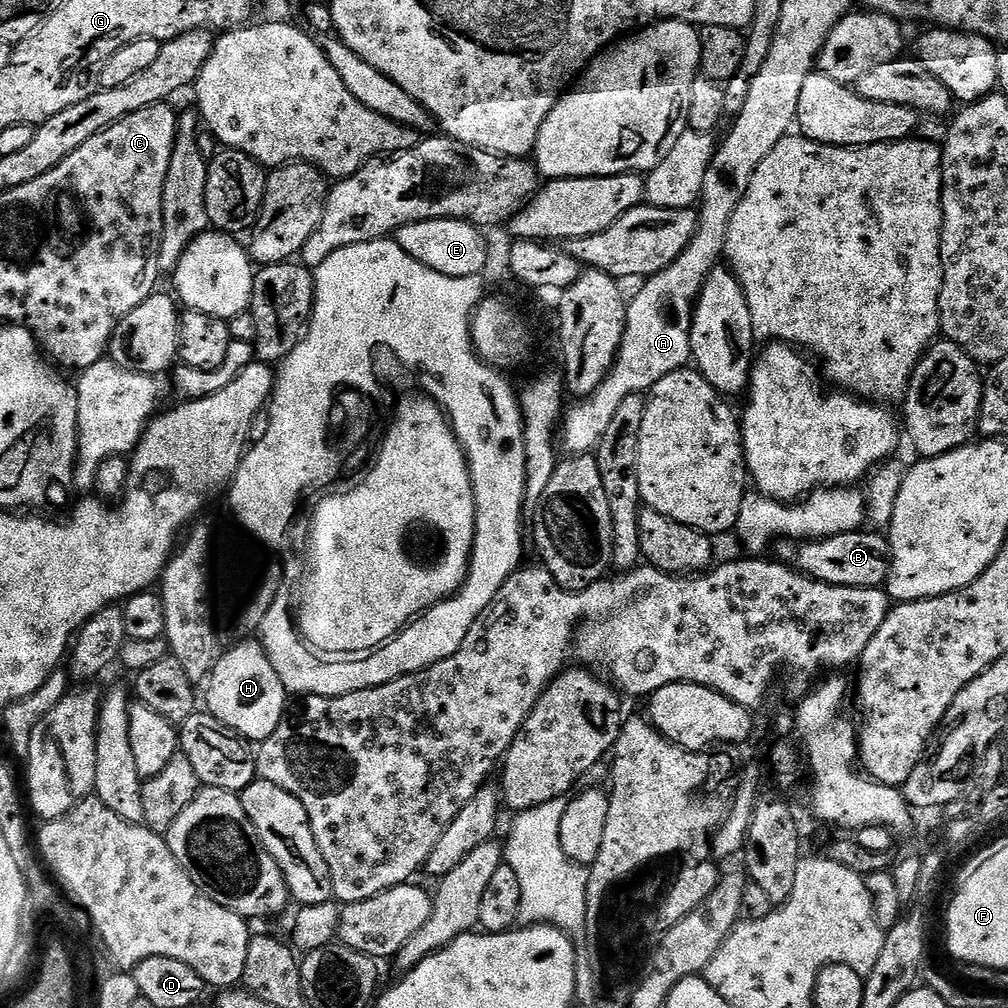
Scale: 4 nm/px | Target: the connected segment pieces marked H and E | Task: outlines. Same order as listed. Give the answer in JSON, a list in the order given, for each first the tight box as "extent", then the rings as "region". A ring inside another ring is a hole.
[{"extent":[206,638,290,742],"region":[[[244,638],[241,644],[232,649],[221,651],[212,674],[206,681],[208,687],[207,711],[211,712],[218,722],[230,726],[249,742],[263,742],[278,730],[284,710],[290,703],[290,693],[282,686],[282,678],[274,670],[270,658],[264,652],[264,644],[256,638]]]},{"extent":[394,218,488,278],"region":[[[434,218],[402,226],[395,232],[394,239],[406,254],[410,254],[410,258],[414,258],[414,262],[422,262],[422,266],[450,278],[466,278],[480,276],[488,264],[488,240],[484,236],[487,235],[481,229],[465,220]]]}]

